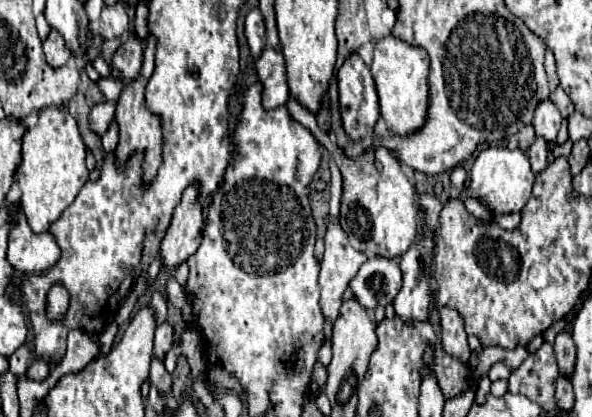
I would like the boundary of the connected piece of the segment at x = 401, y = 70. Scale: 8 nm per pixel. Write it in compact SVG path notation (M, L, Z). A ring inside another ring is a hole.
M387 36L379 40L375 46L371 74L377 84L381 116L385 118L387 126L397 136L409 136L409 134L415 134L419 128L423 128L423 124L427 122L427 110L429 110L429 86L427 86L429 56L427 52L395 36Z

